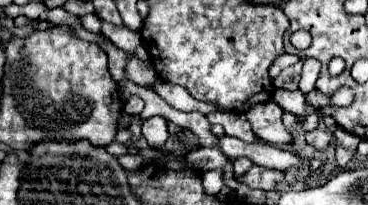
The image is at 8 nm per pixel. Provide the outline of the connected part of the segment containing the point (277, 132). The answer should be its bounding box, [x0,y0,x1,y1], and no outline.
[246,101,294,145]

